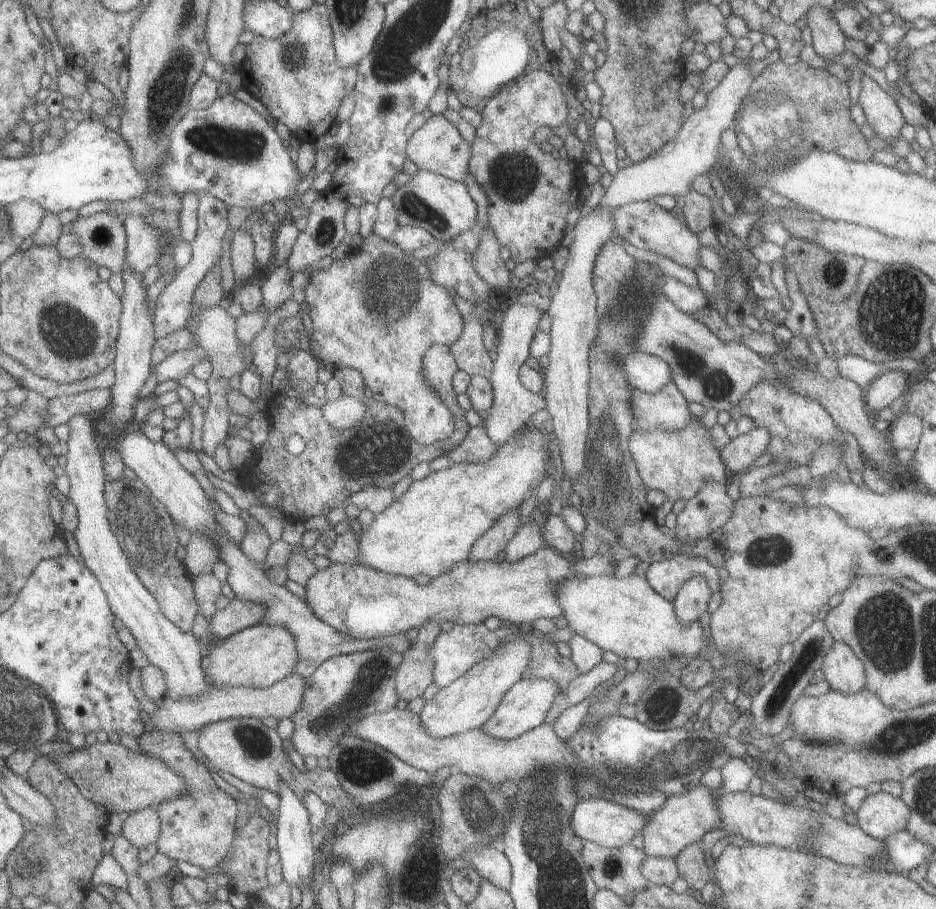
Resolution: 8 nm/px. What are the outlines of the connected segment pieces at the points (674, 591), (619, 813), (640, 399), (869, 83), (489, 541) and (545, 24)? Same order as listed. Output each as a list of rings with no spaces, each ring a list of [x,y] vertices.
[[[673,553],[667,559],[656,560],[646,569],[645,580],[662,598],[673,601],[686,580],[700,575],[712,592],[721,590],[718,569],[706,559]]]
[[[590,797],[576,802],[569,825],[579,839],[592,841],[605,847],[619,847],[630,843],[634,836],[642,833],[647,820],[648,815],[626,808],[617,802]]]
[[[670,381],[656,394],[631,388],[629,403],[633,410],[633,428],[644,432],[651,430],[675,431],[684,428],[694,417],[688,409],[688,401]]]
[[[863,74],[858,99],[863,108],[866,123],[878,138],[891,143],[900,137],[900,129],[907,122],[896,101],[870,76]]]
[[[510,511],[509,514],[502,516],[497,524],[490,527],[469,551],[470,561],[498,559],[498,553],[504,551],[509,540],[517,534],[521,526],[521,512]]]
[[[564,1],[555,2],[541,10],[538,26],[542,28],[542,38],[546,50],[551,52],[555,58],[560,55],[560,50],[563,48],[558,32],[565,28],[565,22],[570,13]]]

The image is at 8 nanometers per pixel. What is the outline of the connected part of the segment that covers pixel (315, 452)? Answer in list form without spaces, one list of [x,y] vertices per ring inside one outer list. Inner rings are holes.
[[[291,317],[284,321],[277,330],[277,341],[279,342],[281,352],[292,355],[288,371],[290,373],[292,389],[288,392],[278,392],[274,394],[274,398],[270,400],[267,416],[271,423],[270,437],[260,450],[257,456],[250,462],[256,464],[260,472],[256,476],[258,485],[262,483],[272,483],[278,485],[283,490],[283,503],[280,510],[282,514],[292,521],[305,521],[310,516],[326,516],[333,508],[348,504],[348,500],[352,495],[358,494],[360,491],[365,491],[370,487],[388,487],[393,488],[409,474],[412,474],[419,464],[432,462],[440,456],[446,456],[449,452],[461,445],[466,440],[466,435],[470,430],[470,425],[466,422],[466,411],[458,402],[459,392],[455,387],[456,373],[461,369],[459,362],[452,352],[451,346],[446,343],[438,343],[432,346],[425,356],[425,377],[429,381],[439,395],[445,400],[445,403],[452,409],[454,416],[457,417],[457,431],[446,440],[431,445],[425,445],[418,442],[406,426],[405,412],[396,405],[379,401],[374,396],[366,396],[365,376],[358,369],[352,367],[342,367],[336,369],[336,378],[342,384],[342,392],[353,397],[358,396],[361,401],[364,401],[370,407],[369,414],[366,417],[366,422],[362,422],[358,428],[354,430],[337,429],[329,423],[325,417],[325,412],[322,408],[309,406],[300,399],[302,392],[312,392],[318,386],[318,360],[310,350],[310,336],[306,334],[306,326],[302,321],[302,317]],[[292,434],[300,434],[306,440],[306,449],[299,455],[291,454],[286,450],[286,442]]]

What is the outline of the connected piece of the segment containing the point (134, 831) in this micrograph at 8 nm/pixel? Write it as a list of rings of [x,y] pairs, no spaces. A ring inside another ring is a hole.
[[[148,807],[129,815],[123,824],[122,834],[142,850],[151,844],[157,844],[162,827],[163,820],[158,807]]]

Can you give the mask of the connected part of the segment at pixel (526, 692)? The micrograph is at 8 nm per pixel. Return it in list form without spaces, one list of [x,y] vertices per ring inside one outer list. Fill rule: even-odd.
[[[524,677],[509,688],[507,694],[501,700],[496,714],[483,726],[484,731],[491,737],[498,739],[517,739],[529,730],[540,726],[552,706],[556,695],[560,692],[554,681],[539,679],[536,677]]]

